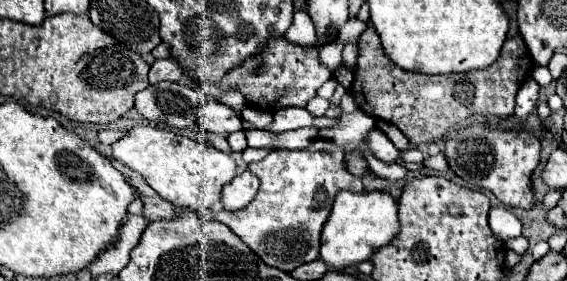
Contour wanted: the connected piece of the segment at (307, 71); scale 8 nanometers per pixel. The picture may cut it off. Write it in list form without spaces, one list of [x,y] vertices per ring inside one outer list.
[[[271,40],[269,50],[263,52],[263,56],[253,56],[251,60],[245,60],[227,80],[223,80],[223,88],[239,88],[247,96],[247,104],[277,112],[285,106],[305,106],[309,98],[315,96],[317,88],[325,84],[331,74],[329,70],[319,62],[319,46],[315,48],[299,48],[297,44],[287,44],[287,40]]]

